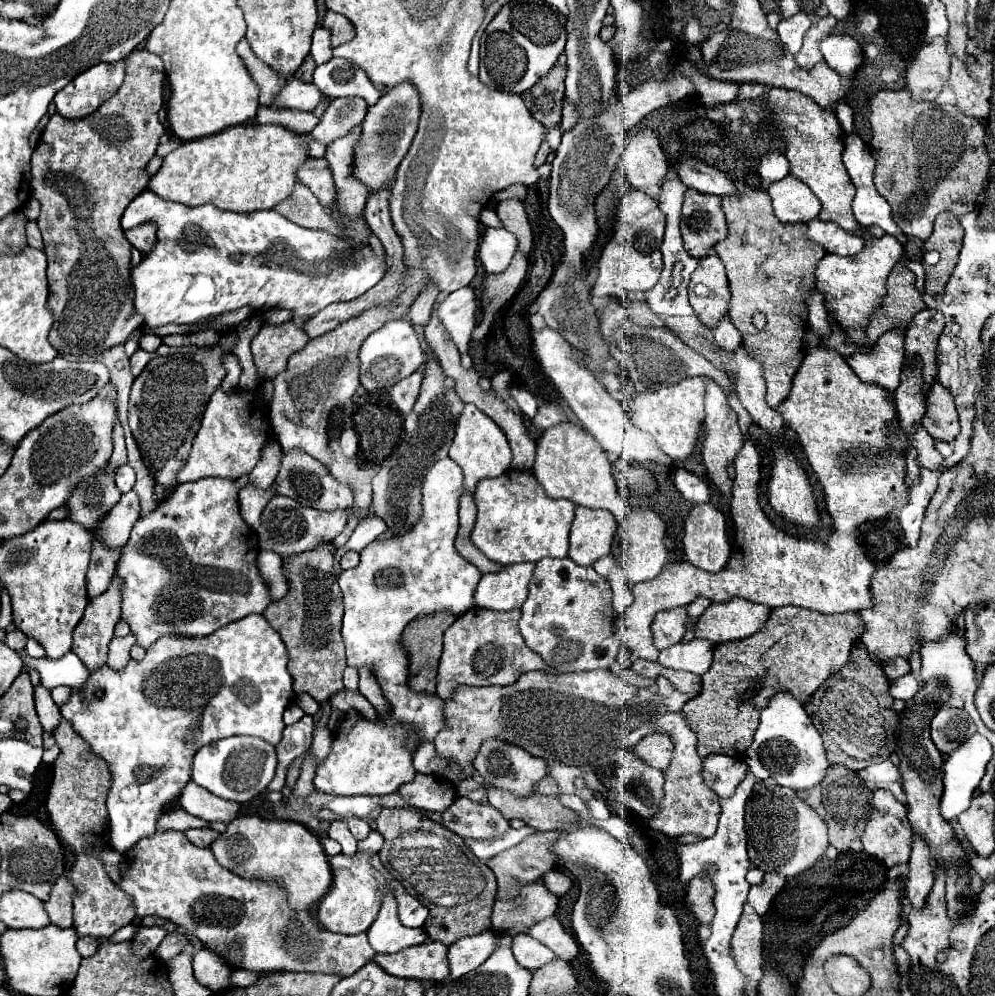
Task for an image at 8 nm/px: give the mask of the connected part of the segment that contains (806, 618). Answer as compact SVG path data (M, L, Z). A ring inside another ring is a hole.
M798 606L774 608L768 622L750 638L724 642L714 648L710 670L702 676L702 692L684 704L690 728L698 736L698 756L730 754L744 758L758 726L760 708L776 692L788 690L802 704L820 684L850 660L852 644L864 626L854 612L820 614Z

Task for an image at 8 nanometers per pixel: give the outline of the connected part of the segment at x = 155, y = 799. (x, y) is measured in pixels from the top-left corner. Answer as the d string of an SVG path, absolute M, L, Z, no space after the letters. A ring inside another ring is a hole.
M250 614L204 638L160 638L146 650L142 662L130 660L122 672L104 666L90 674L84 694L72 690L72 698L60 708L62 716L90 742L98 756L110 762L112 788L108 792L108 814L110 844L116 852L124 854L138 840L156 834L156 822L164 814L164 808L178 800L182 786L190 782L192 760L202 746L228 736L258 736L274 745L280 742L285 728L283 714L294 698L292 686L284 684L284 678L290 678L286 662L288 654L282 638L262 614ZM96 690L102 690L100 698L96 698Z

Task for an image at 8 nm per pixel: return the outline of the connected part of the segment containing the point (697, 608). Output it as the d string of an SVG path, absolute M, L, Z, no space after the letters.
M698 596L698 598L688 606L688 616L700 616L700 614L710 606L710 604L712 604L712 600Z

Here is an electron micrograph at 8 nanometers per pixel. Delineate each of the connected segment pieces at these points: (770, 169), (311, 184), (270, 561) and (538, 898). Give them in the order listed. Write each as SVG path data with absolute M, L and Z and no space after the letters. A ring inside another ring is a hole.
M766 152L760 158L758 172L760 172L760 178L762 180L774 182L774 180L780 180L780 178L788 176L790 164L788 164L788 160L786 160L784 154L780 154L780 152Z
M308 158L296 176L320 198L322 206L326 206L326 214L330 214L330 202L334 202L334 178L326 158Z
M272 552L258 554L258 570L264 576L264 582L272 596L286 594L286 580L282 576L282 558Z
M534 882L520 888L516 900L500 900L492 910L492 928L500 934L518 934L530 930L530 926L538 924L554 916L558 910L558 896L550 894L542 882Z

